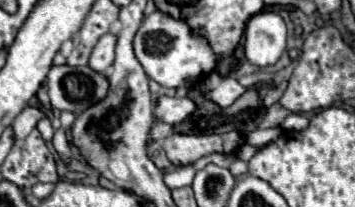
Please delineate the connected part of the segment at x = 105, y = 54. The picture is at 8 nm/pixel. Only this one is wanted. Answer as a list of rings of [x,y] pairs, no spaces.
[[[105,34],[91,52],[89,68],[95,72],[107,72],[115,58],[115,34]]]

